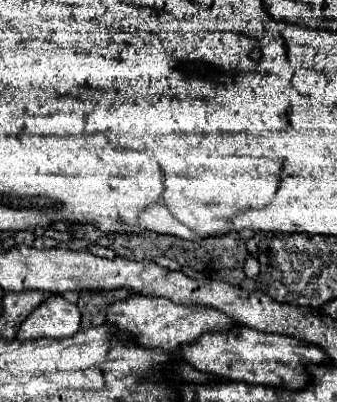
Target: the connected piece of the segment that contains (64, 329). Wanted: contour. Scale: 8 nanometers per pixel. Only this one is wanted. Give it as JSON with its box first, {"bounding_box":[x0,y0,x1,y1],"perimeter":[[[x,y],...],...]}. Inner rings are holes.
{"bounding_box":[17,295,81,341],"perimeter":[[[55,295],[49,297],[47,303],[41,303],[39,311],[33,311],[25,319],[25,323],[21,323],[17,337],[21,341],[39,339],[39,337],[63,339],[73,335],[79,329],[79,323],[81,323],[81,315],[77,305]]]}

